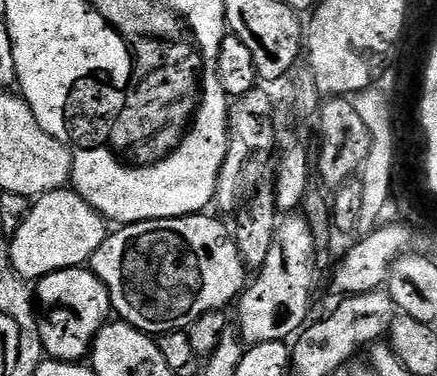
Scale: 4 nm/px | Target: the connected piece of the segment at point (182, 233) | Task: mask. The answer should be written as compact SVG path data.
M211 213L150 219L120 226L112 230L101 249L91 255L89 270L103 282L105 289L109 289L112 312L122 322L152 337L168 335L170 331L186 331L197 317L230 308L249 283L249 269L229 234L229 227L227 231L226 225L214 219Z

